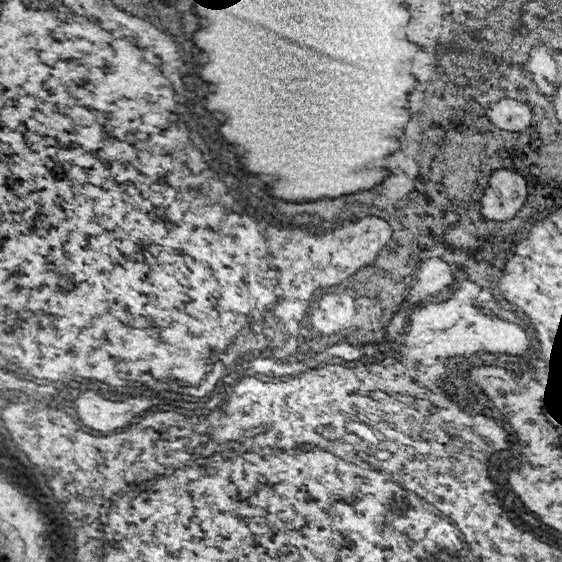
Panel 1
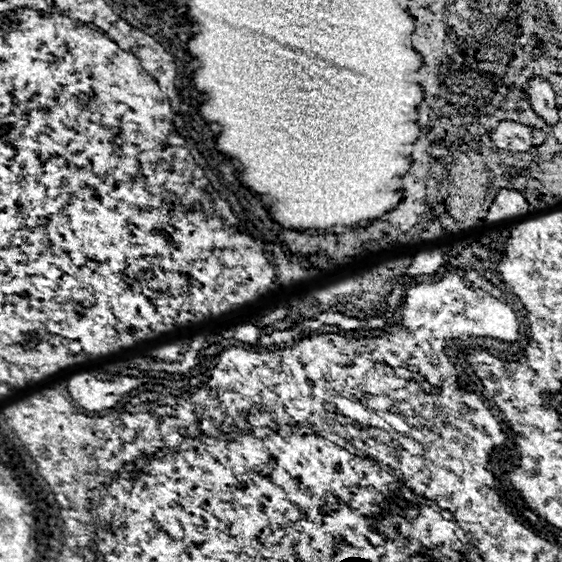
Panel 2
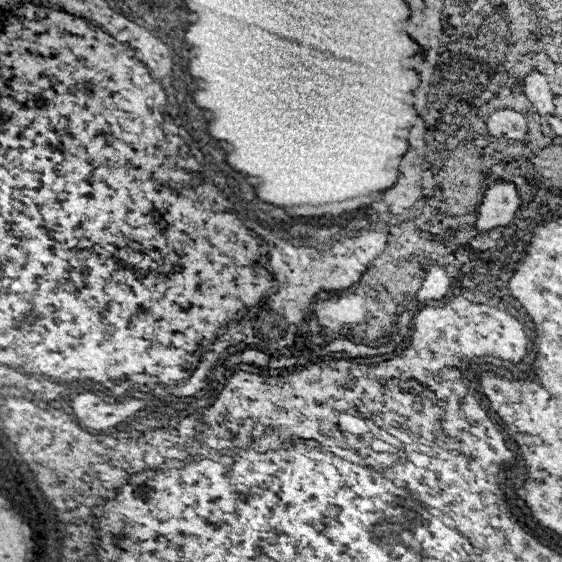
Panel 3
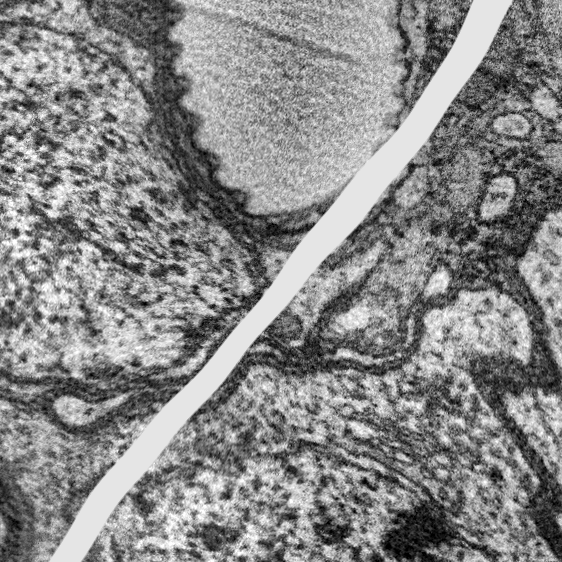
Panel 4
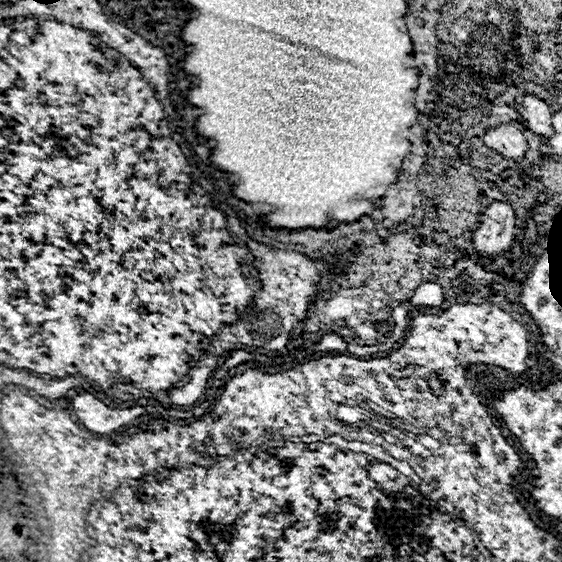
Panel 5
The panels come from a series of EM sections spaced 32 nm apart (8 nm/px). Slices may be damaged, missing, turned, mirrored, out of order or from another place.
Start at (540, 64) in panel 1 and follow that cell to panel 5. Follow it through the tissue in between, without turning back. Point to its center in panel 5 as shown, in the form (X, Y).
(538, 115)

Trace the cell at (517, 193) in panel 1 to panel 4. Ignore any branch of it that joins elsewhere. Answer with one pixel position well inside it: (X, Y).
(500, 193)

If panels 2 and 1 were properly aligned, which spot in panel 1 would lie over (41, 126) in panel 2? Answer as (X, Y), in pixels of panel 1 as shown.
(28, 111)

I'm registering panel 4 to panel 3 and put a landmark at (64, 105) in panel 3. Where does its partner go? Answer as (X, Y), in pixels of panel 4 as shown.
(51, 107)

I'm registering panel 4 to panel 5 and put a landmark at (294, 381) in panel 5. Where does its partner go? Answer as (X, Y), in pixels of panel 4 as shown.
(306, 384)

